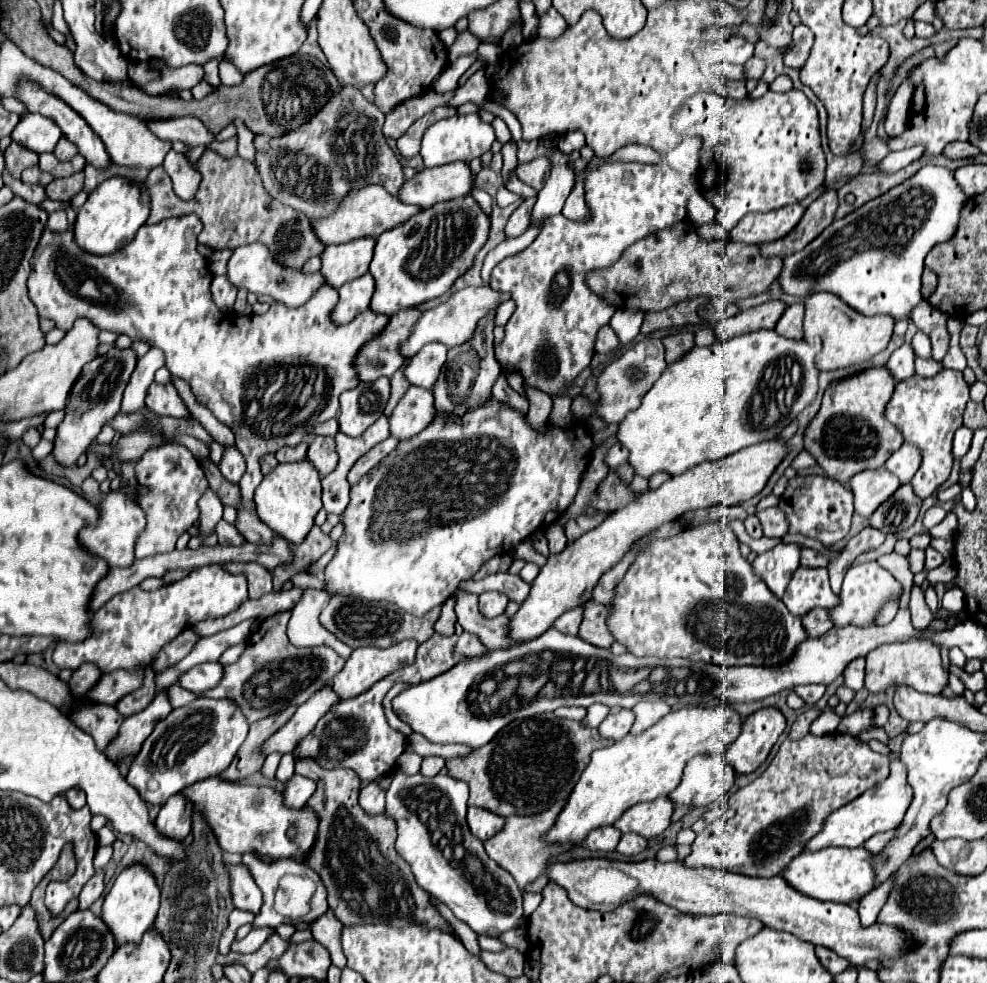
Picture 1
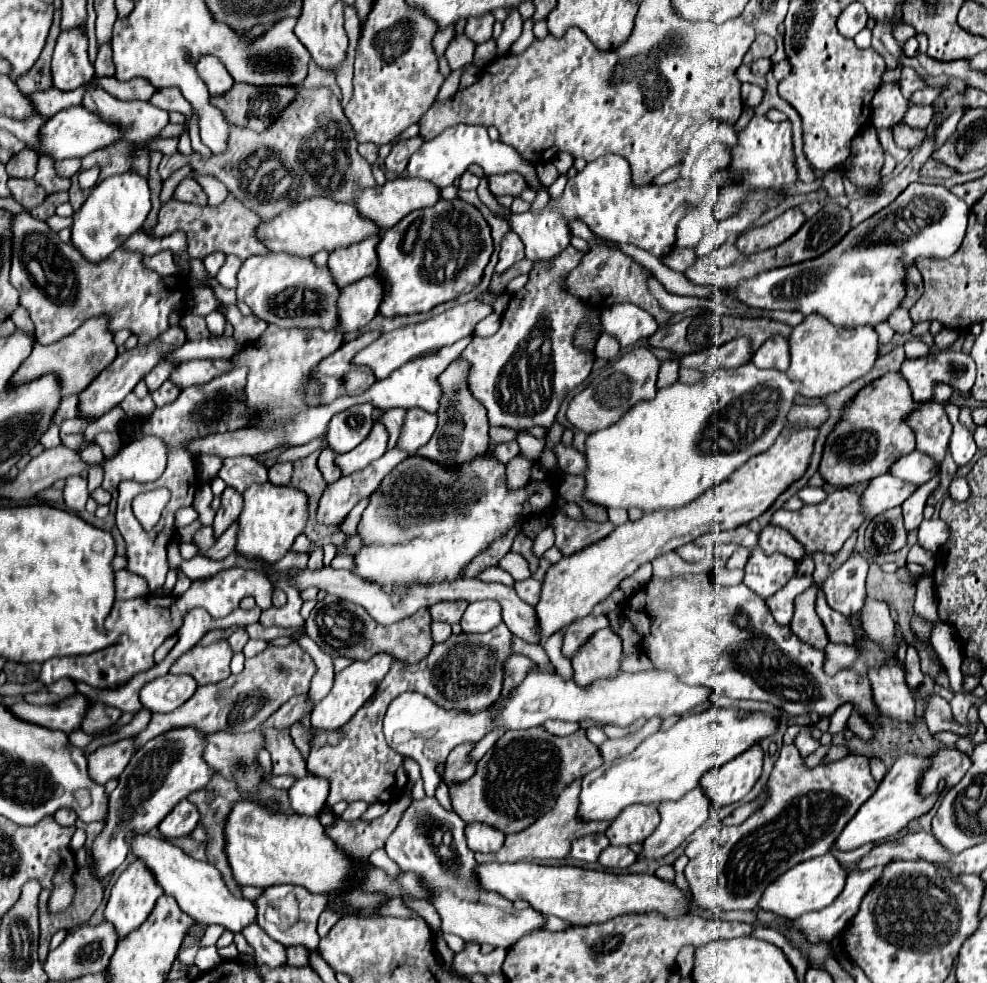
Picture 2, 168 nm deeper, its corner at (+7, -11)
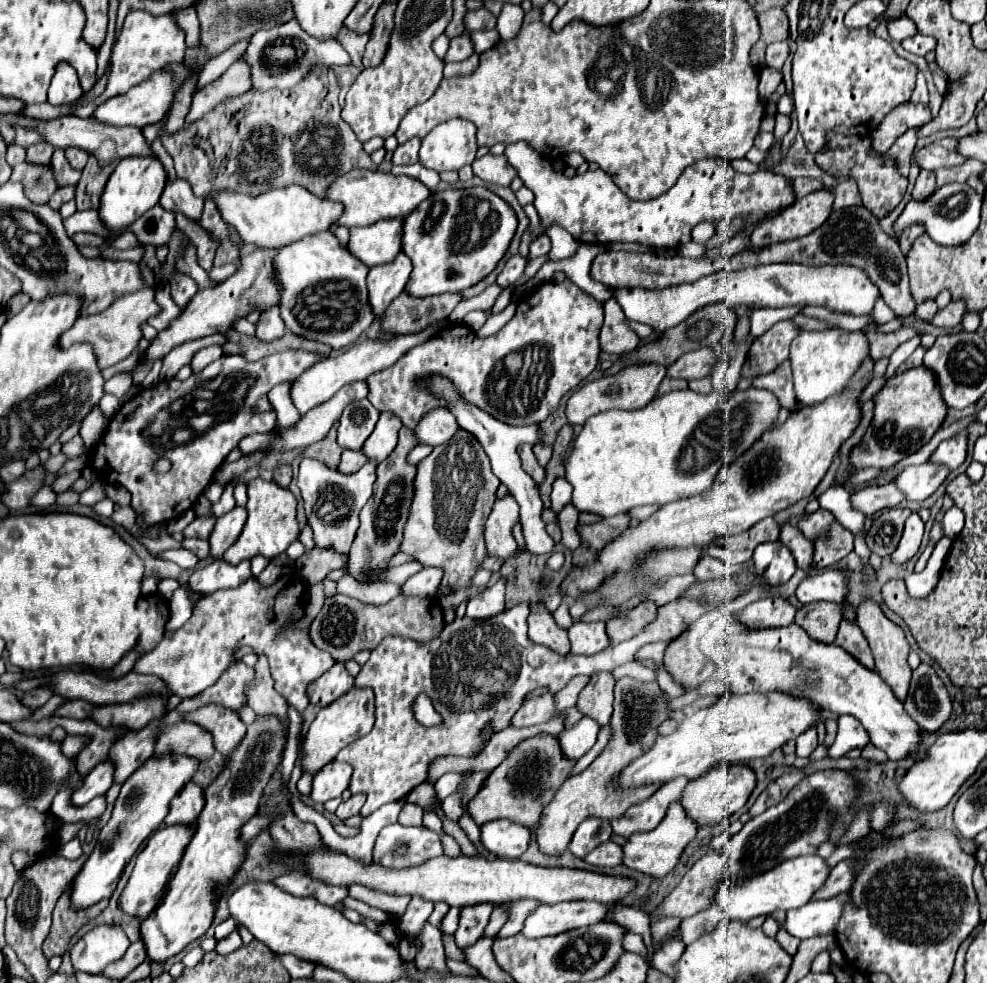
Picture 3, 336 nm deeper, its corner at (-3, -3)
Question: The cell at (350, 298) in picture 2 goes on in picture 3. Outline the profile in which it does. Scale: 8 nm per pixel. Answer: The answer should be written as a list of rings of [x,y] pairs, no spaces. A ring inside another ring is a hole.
[[[398,253],[398,257],[388,265],[372,267],[368,273],[368,301],[372,307],[372,313],[380,317],[388,305],[404,291],[404,285],[412,273],[412,263],[404,253]]]

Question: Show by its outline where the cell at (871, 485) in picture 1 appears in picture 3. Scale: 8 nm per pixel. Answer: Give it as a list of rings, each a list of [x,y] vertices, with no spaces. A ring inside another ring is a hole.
[[[924,463],[924,465],[910,465],[896,477],[896,487],[904,493],[908,501],[924,501],[928,499],[948,477],[948,469]]]

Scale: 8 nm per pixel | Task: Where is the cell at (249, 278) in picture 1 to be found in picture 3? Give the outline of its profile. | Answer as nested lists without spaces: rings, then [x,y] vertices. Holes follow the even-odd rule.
[[[334,233],[308,235],[288,247],[280,247],[272,267],[272,279],[280,293],[282,319],[294,335],[326,343],[338,351],[352,345],[374,321],[366,291],[368,267],[352,257],[350,251],[338,243]]]

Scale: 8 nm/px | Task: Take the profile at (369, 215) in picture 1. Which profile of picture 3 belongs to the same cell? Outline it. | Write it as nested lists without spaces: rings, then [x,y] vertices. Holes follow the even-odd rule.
[[[302,185],[272,189],[258,197],[240,195],[240,193],[218,193],[210,197],[216,199],[220,213],[224,213],[224,221],[238,229],[242,241],[254,243],[264,249],[280,249],[306,235],[314,235],[320,231],[334,231],[338,219],[344,213],[342,203],[318,197]]]

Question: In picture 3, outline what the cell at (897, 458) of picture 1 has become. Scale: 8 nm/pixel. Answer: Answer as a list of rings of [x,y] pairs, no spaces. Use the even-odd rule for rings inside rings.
[[[966,431],[958,433],[956,437],[952,437],[948,441],[942,441],[938,445],[938,449],[930,455],[928,461],[944,465],[952,471],[952,469],[960,467],[964,459],[966,459]]]

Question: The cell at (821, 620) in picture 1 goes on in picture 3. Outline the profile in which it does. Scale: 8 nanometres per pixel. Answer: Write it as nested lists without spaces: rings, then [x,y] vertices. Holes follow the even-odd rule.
[[[828,601],[806,603],[796,613],[796,623],[812,635],[812,639],[820,643],[834,643],[838,625],[842,619],[842,607]]]

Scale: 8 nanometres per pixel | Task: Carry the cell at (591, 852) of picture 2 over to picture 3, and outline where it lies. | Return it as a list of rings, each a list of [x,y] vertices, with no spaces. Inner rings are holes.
[[[588,817],[580,823],[580,827],[576,829],[568,849],[578,855],[578,857],[586,857],[590,851],[594,851],[598,845],[610,841],[612,837],[612,827],[610,821],[606,819],[598,819],[598,817]]]

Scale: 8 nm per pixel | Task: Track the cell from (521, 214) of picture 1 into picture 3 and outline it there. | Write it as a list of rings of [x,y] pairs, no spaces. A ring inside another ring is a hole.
[[[512,255],[512,259],[506,261],[502,273],[498,275],[496,283],[500,287],[508,287],[508,285],[514,285],[522,275],[524,275],[524,269],[528,267],[528,259],[524,259],[522,255]]]

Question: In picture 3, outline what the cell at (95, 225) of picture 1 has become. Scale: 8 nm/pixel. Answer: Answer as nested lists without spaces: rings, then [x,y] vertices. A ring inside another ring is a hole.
[[[136,157],[136,159],[122,159],[114,173],[110,175],[104,193],[100,197],[98,215],[106,231],[124,231],[128,225],[132,225],[138,217],[142,217],[146,211],[150,211],[154,205],[158,205],[162,189],[166,185],[166,169],[160,163],[160,159],[152,157]]]

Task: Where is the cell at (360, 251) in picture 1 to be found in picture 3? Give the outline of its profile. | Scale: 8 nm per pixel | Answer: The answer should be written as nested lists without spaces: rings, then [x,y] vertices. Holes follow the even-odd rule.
[[[388,219],[368,227],[352,227],[348,251],[366,267],[390,263],[400,253],[402,221]]]

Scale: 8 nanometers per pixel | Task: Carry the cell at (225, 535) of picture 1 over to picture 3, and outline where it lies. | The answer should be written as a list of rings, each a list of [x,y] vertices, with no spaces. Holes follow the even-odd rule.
[[[196,517],[186,529],[184,537],[198,537],[198,539],[208,539],[212,529],[214,529],[216,519],[214,517]]]

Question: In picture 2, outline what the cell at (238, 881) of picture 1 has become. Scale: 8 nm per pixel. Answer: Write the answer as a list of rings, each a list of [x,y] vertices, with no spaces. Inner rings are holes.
[[[250,925],[242,931],[248,945],[254,949],[252,959],[258,967],[282,967],[286,965],[286,949],[278,941],[270,939],[258,925]]]

